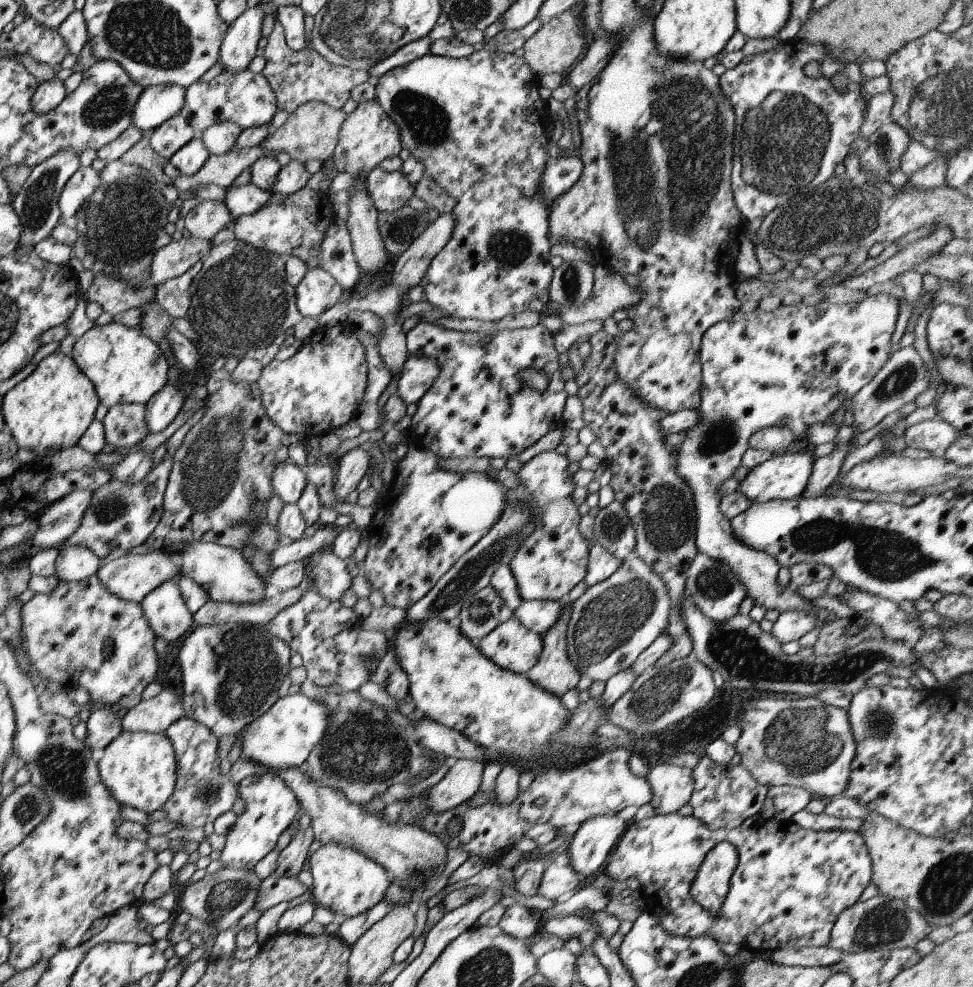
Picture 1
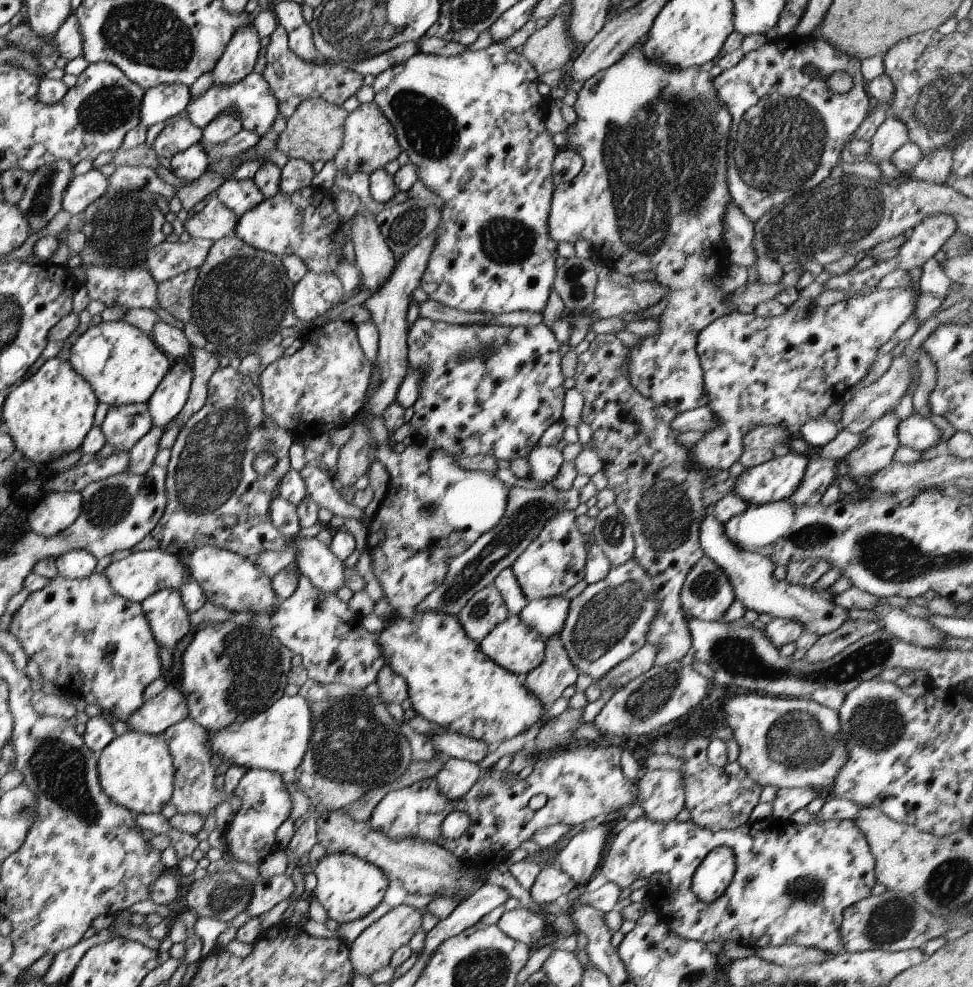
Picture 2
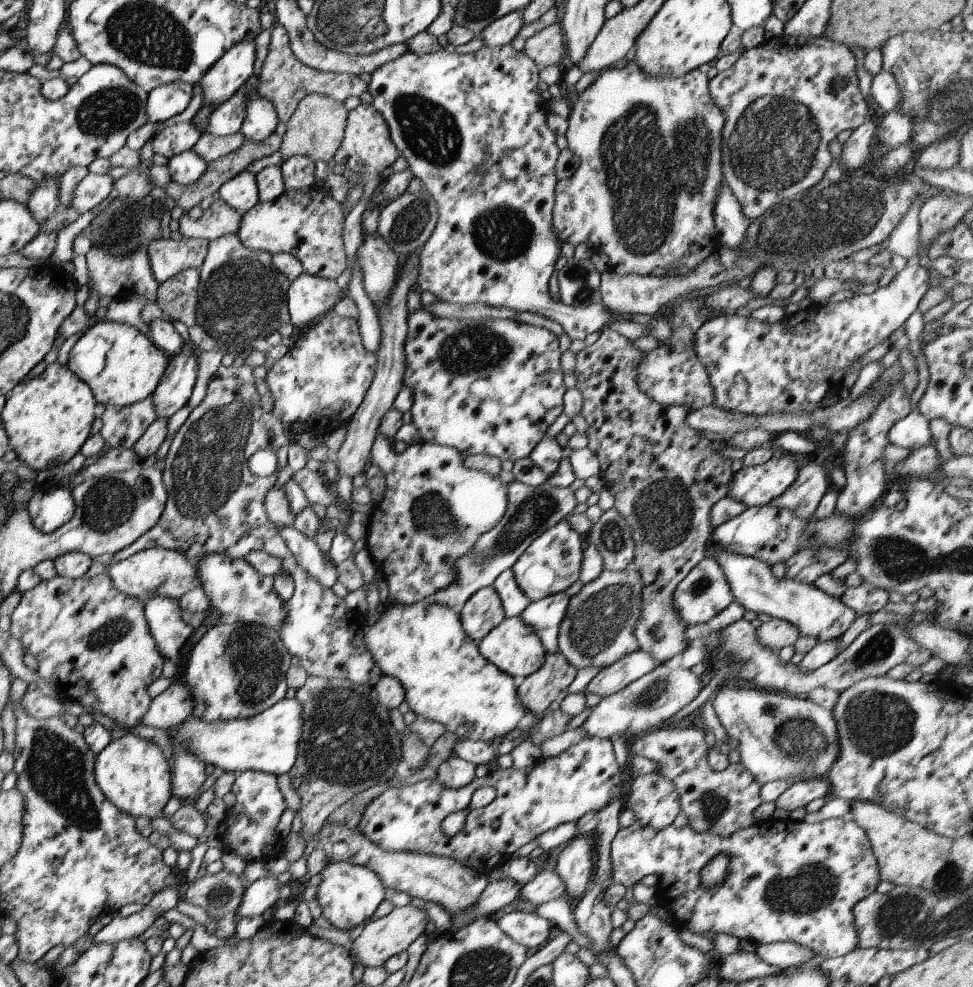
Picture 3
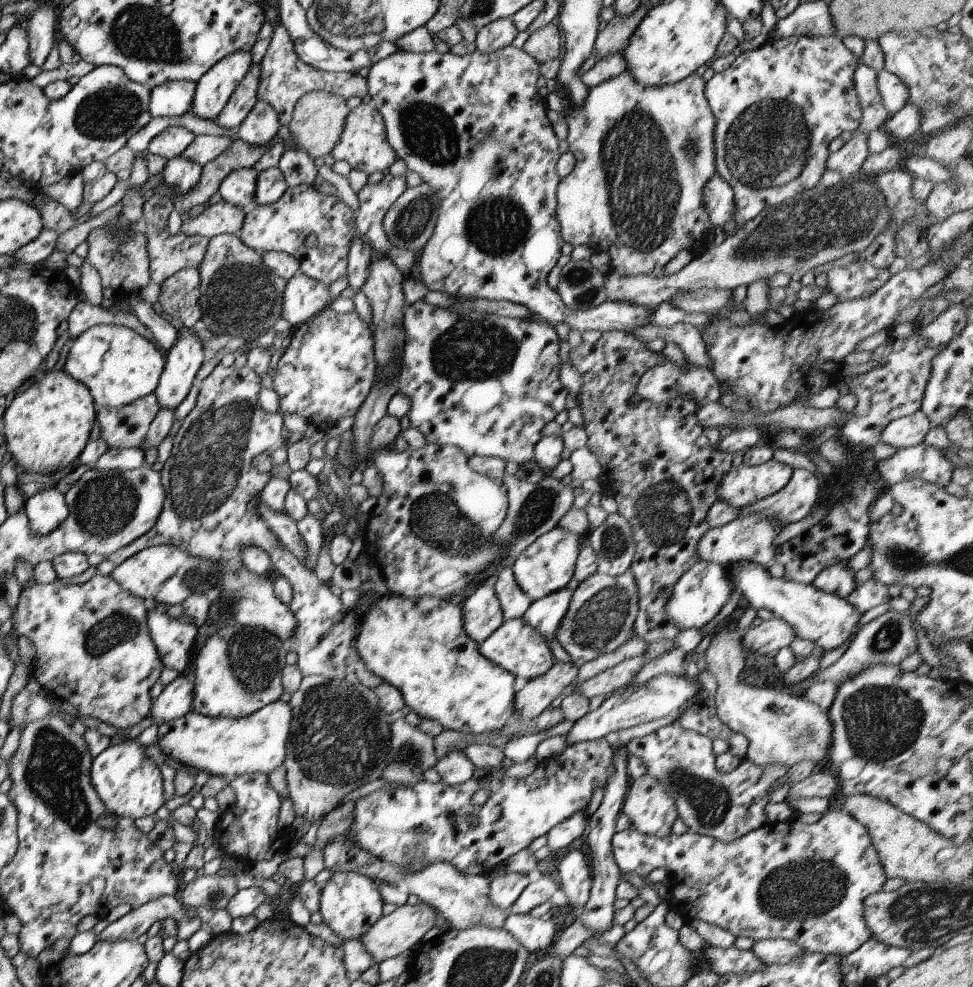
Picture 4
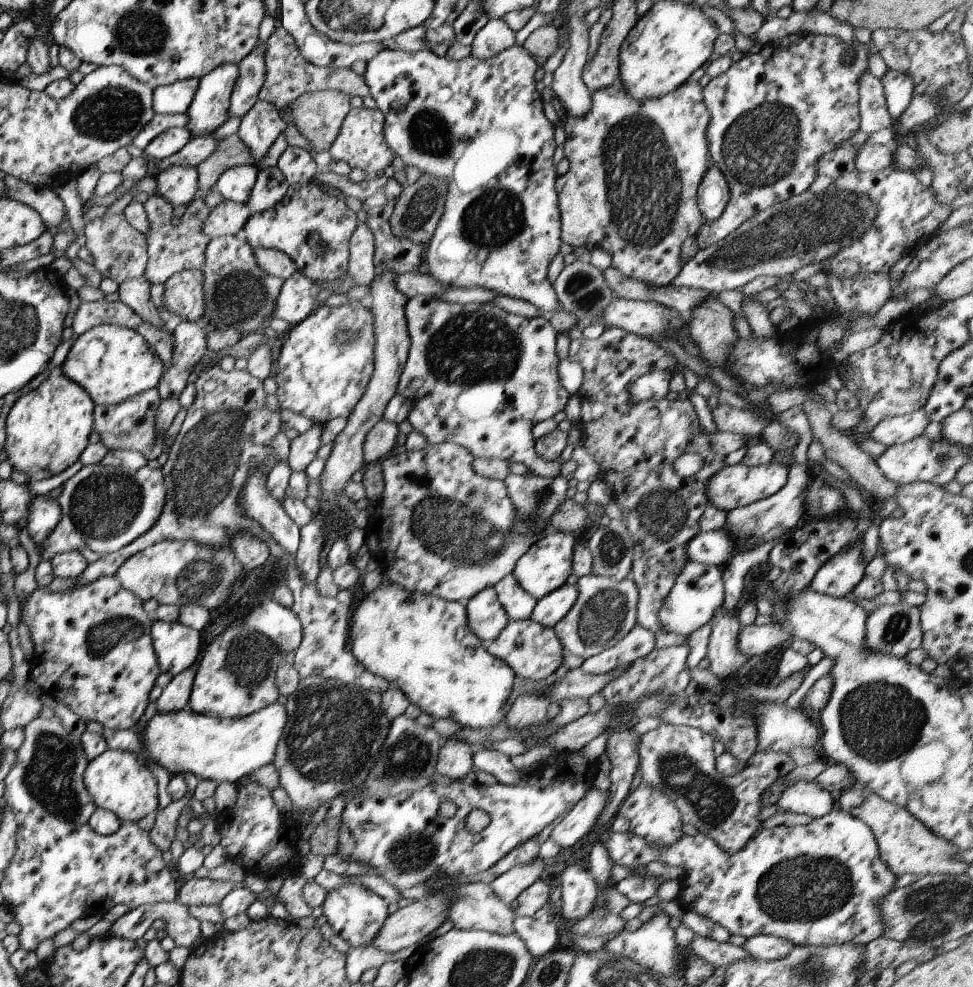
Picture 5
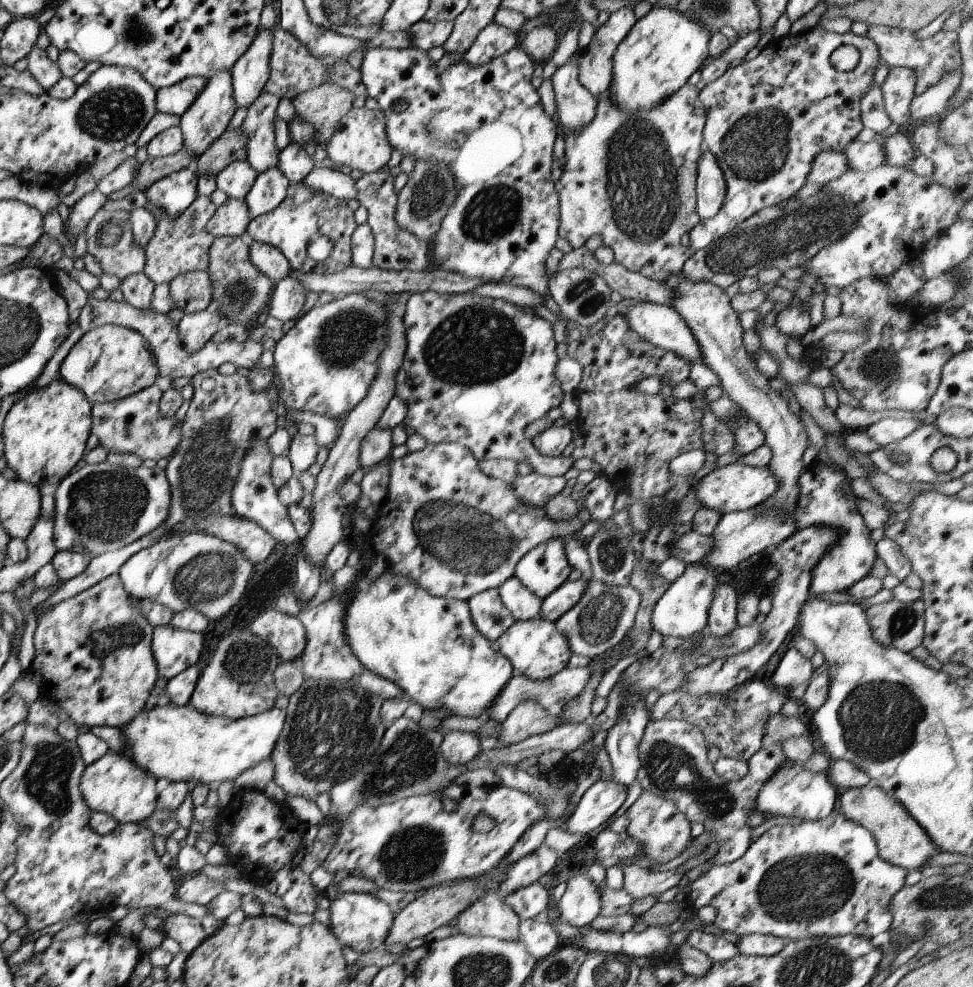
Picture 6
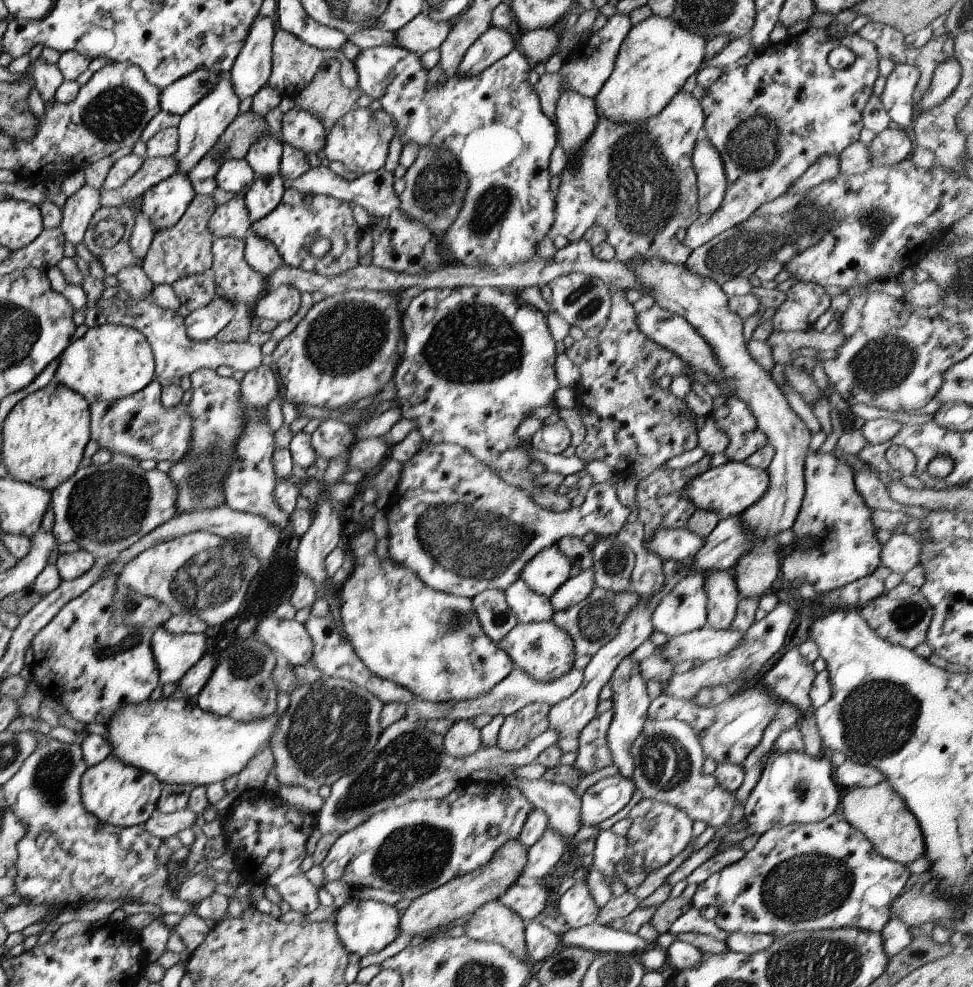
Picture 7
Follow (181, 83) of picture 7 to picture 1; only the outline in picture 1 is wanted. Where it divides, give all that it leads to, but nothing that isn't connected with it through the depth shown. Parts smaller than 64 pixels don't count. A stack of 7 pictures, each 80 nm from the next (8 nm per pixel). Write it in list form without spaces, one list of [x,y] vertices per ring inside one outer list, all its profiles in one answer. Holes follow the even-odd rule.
[[[151,85],[144,88],[132,112],[132,124],[143,134],[156,129],[162,122],[179,114],[185,89],[179,85]]]

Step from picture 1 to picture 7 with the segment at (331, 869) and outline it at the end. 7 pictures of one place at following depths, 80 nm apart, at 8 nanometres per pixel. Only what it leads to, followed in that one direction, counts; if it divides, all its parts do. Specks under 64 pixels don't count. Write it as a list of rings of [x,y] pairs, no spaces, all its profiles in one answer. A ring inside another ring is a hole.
[[[352,894],[341,907],[333,911],[337,936],[348,954],[357,954],[359,957],[375,954],[383,950],[389,942],[393,942],[400,933],[400,917],[397,915],[397,907],[393,905],[370,899],[359,902],[357,895]]]

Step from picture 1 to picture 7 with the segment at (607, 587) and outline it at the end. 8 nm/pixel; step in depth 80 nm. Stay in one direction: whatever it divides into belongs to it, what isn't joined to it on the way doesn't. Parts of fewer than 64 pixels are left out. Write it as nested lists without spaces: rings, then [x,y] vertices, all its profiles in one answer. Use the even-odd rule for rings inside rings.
[[[595,586],[581,602],[565,610],[555,611],[551,619],[557,625],[557,628],[565,631],[571,637],[575,658],[592,657],[600,646],[607,644],[611,637],[616,635],[621,621],[638,600],[638,594],[633,591],[614,593]]]

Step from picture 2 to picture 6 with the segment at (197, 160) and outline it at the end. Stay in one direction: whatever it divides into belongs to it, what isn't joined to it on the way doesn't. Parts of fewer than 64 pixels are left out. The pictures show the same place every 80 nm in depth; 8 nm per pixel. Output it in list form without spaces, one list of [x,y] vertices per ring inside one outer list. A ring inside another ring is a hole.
[[[193,167],[172,172],[148,186],[146,202],[161,209],[170,219],[176,219],[193,202],[196,174]]]

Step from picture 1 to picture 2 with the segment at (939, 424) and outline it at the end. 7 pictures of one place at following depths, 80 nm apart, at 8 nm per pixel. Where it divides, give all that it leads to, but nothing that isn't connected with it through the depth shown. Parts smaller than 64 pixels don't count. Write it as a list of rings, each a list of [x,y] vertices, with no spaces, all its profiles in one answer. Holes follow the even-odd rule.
[[[912,411],[907,418],[898,422],[897,438],[903,446],[923,452],[939,443],[939,430],[929,418]]]

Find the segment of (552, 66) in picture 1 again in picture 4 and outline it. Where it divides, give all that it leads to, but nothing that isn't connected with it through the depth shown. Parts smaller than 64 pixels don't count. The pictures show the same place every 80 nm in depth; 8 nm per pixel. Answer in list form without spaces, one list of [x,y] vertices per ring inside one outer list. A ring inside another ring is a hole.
[[[551,23],[534,30],[522,44],[522,49],[539,64],[557,57],[561,48],[559,30]]]

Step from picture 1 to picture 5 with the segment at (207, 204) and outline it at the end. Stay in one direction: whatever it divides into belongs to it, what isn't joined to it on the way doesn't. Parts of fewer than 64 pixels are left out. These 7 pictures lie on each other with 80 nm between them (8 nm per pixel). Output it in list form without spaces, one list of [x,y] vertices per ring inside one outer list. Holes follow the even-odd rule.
[[[224,200],[209,210],[202,224],[202,231],[209,237],[241,235],[245,221],[249,218],[245,204]]]

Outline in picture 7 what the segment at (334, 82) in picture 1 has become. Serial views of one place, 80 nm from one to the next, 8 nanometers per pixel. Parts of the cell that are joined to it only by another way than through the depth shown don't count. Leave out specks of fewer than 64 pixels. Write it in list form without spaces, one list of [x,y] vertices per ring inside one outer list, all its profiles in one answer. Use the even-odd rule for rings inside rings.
[[[277,29],[271,43],[270,75],[266,85],[271,88],[276,88],[281,96],[294,98],[298,92],[301,92],[302,88],[305,88],[305,86],[311,82],[315,71],[323,64],[323,61],[329,60],[330,58],[334,58],[340,62],[338,75],[340,76],[340,81],[343,83],[343,86],[346,86],[348,89],[357,87],[357,75],[353,63],[345,58],[340,50],[319,50],[318,48],[315,48],[315,46],[305,44],[296,36],[281,29]]]

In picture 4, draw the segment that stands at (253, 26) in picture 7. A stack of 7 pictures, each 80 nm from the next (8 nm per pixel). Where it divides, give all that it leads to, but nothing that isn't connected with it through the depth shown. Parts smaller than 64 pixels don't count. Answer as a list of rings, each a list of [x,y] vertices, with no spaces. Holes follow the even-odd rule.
[[[251,63],[246,75],[239,81],[230,94],[227,104],[217,115],[216,125],[224,129],[237,129],[240,122],[247,116],[250,108],[256,103],[256,88],[260,77],[260,65]]]

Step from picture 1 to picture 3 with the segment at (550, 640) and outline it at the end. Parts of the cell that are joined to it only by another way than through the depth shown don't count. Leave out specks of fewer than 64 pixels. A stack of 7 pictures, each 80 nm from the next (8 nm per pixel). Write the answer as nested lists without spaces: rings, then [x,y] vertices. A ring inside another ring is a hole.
[[[546,653],[542,667],[527,675],[516,688],[520,705],[532,715],[542,713],[571,684],[575,675],[576,668],[563,655]]]

